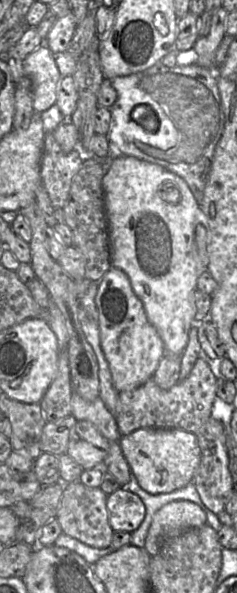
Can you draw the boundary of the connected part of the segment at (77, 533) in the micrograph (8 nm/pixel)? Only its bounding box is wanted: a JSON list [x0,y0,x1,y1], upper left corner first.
[56,480,113,548]

